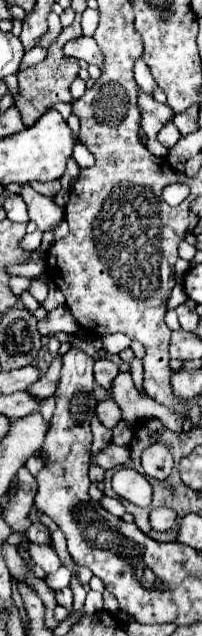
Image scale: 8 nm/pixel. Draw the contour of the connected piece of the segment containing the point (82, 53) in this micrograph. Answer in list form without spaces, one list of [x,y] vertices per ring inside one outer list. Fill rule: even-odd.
[[[79,37],[79,39],[75,39],[75,41],[69,41],[69,43],[63,47],[63,53],[65,53],[67,57],[75,57],[75,59],[93,63],[93,65],[97,65],[99,69],[103,67],[103,53],[101,53],[101,49],[99,49],[99,45],[95,43],[93,37]]]

